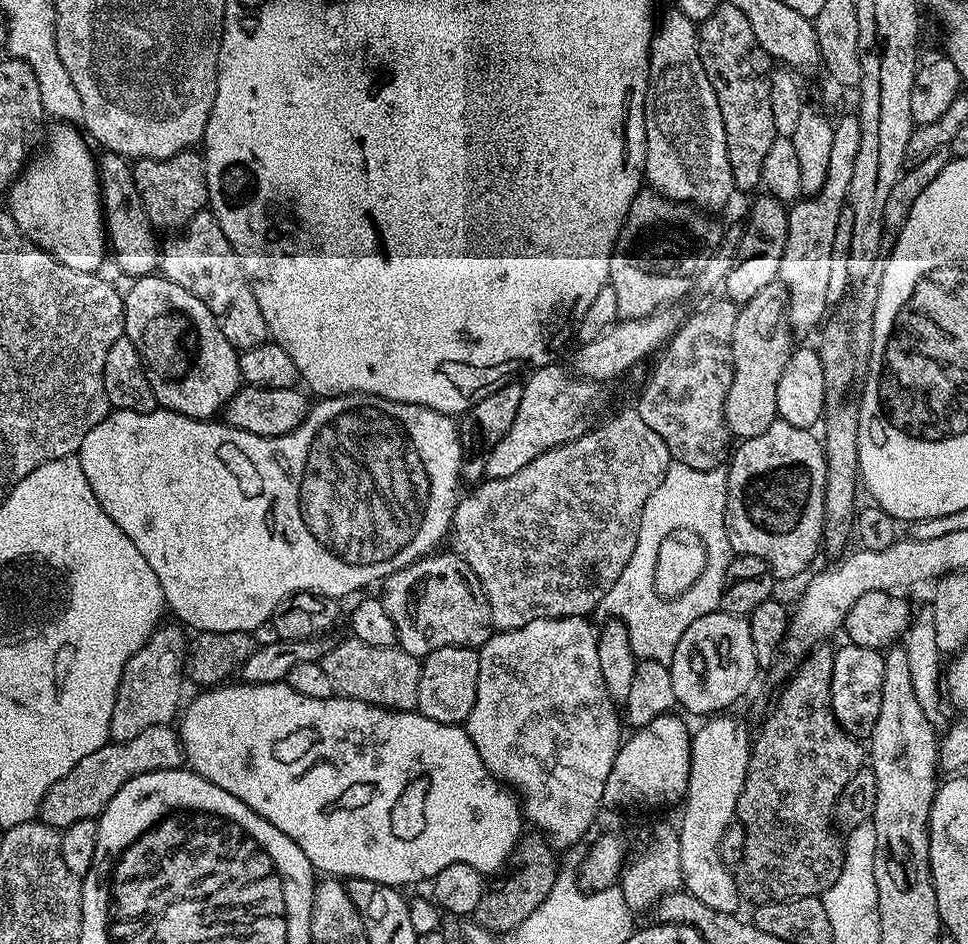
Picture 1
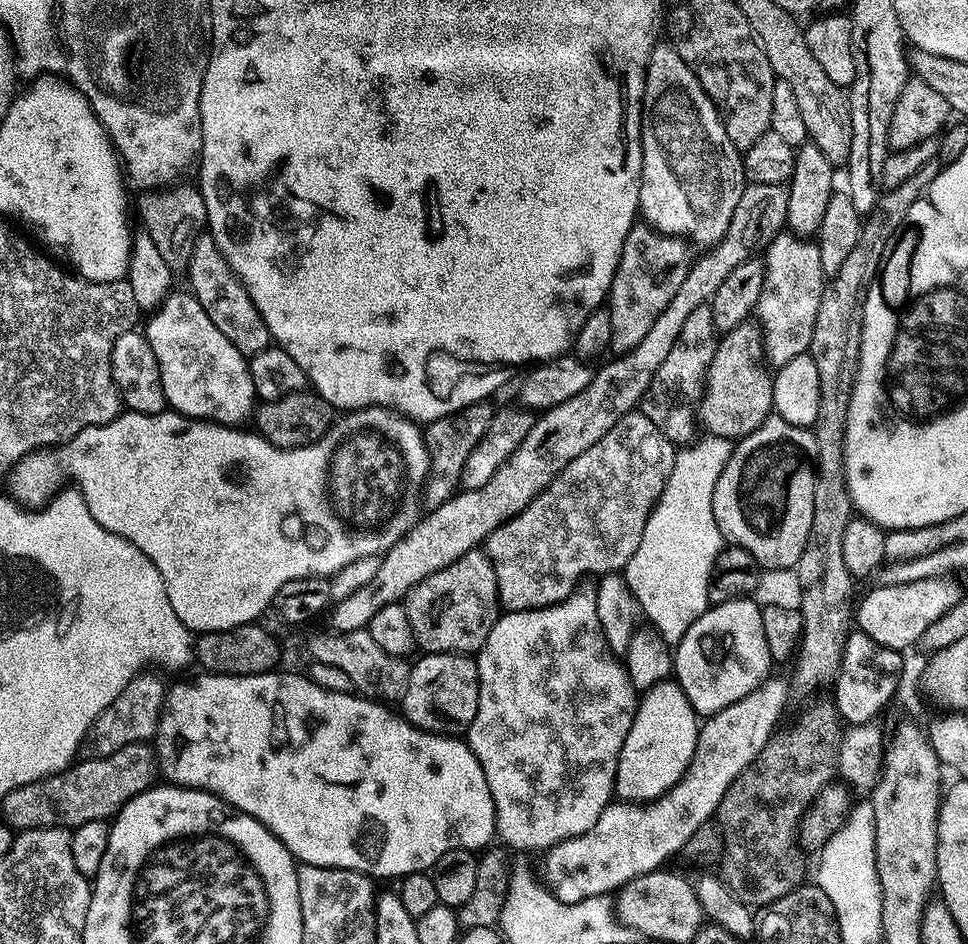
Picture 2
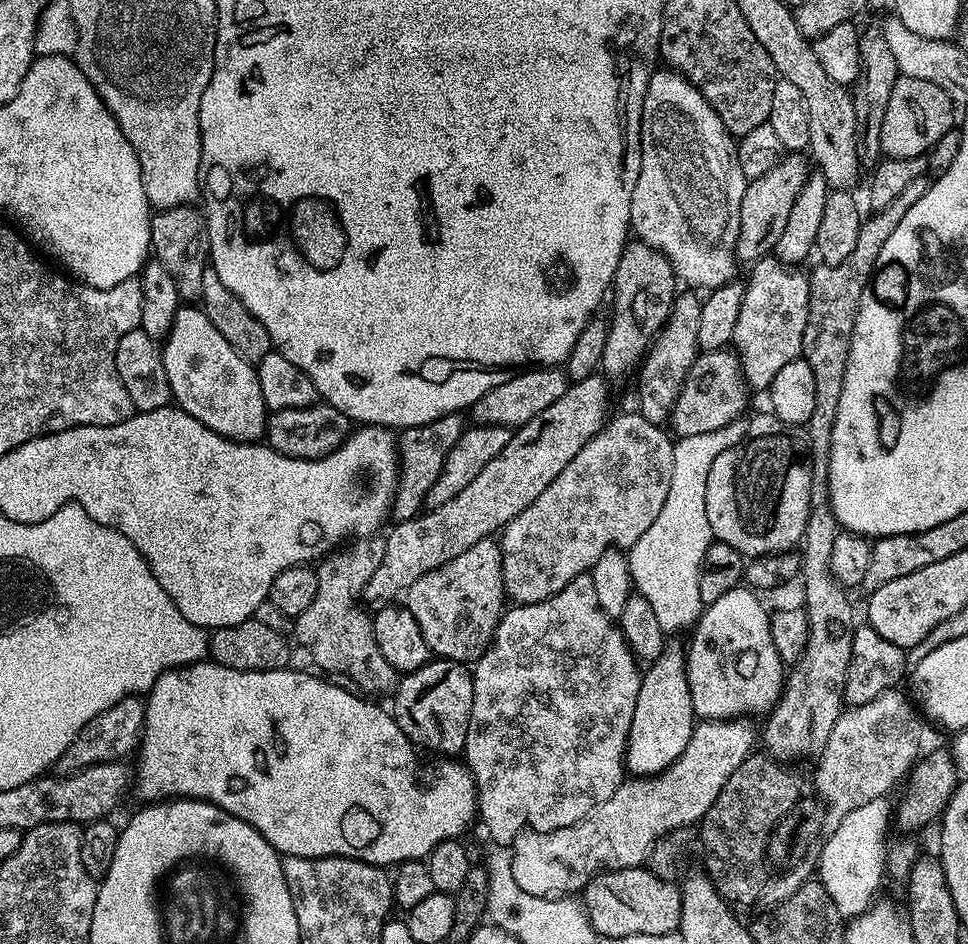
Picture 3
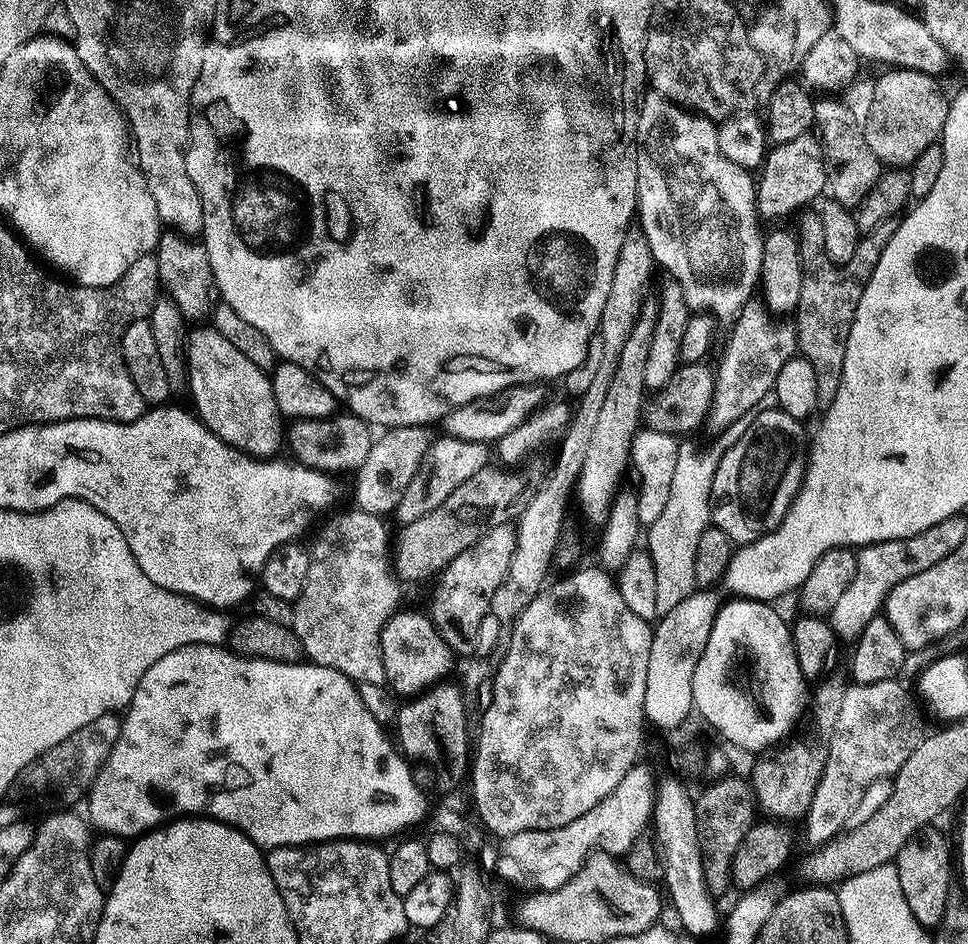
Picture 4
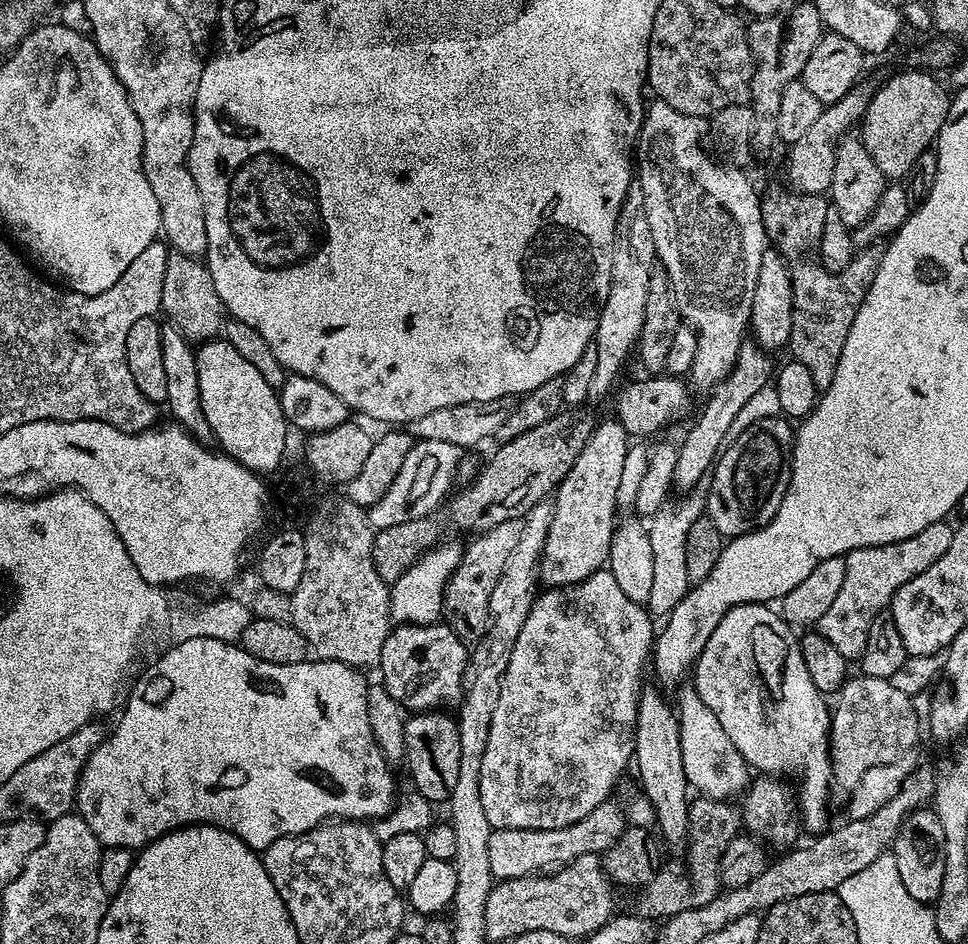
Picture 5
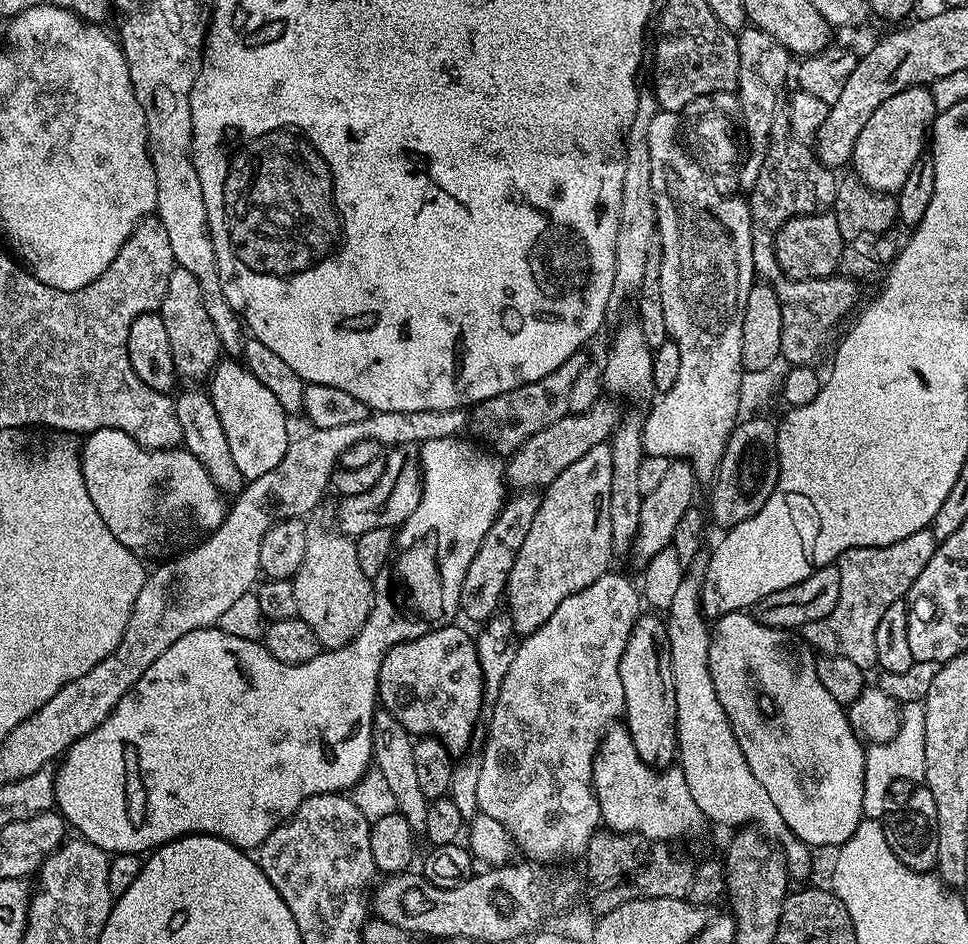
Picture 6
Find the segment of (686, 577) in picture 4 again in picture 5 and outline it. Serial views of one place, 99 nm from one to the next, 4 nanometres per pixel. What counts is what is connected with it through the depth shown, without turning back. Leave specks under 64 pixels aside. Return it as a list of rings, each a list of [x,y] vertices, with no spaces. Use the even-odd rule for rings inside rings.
[[[692,490],[680,501],[669,503],[651,517],[648,537],[650,546],[654,546],[654,582],[651,584],[647,609],[653,617],[664,618],[682,602],[682,598],[690,587],[686,578],[686,534],[690,526],[706,512],[706,496],[703,491]]]

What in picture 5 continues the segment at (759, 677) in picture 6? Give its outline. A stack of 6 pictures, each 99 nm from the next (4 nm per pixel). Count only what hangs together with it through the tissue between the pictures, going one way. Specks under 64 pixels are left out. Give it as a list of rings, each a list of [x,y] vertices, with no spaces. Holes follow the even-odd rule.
[[[767,603],[737,604],[729,608],[722,622],[714,626],[710,642],[706,642],[702,654],[696,659],[694,687],[702,702],[714,710],[722,730],[726,730],[730,742],[738,746],[749,769],[777,778],[800,776],[798,815],[807,831],[809,828],[812,834],[820,834],[829,827],[828,796],[833,795],[830,755],[832,718],[829,701],[828,704],[824,701],[827,700],[825,693],[820,692],[810,679],[806,662],[802,662],[797,633],[792,632],[795,631],[784,621],[779,611]]]

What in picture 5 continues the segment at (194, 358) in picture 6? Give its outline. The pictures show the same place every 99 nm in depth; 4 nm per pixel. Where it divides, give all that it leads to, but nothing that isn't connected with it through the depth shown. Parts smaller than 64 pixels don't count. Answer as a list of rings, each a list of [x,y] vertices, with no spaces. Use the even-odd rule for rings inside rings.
[[[169,251],[166,258],[166,278],[162,282],[162,302],[160,312],[168,315],[167,319],[190,342],[214,340],[221,335],[226,319],[226,309],[218,298],[218,290],[214,290],[214,278],[210,274],[207,263],[203,259],[187,256],[181,252]]]

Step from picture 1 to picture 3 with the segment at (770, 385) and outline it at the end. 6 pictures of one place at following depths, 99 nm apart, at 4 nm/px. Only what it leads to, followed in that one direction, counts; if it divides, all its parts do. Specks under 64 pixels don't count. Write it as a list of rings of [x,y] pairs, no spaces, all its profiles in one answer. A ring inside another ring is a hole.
[[[701,351],[690,366],[686,382],[672,407],[671,431],[677,437],[710,434],[710,430],[722,430],[722,426],[737,423],[748,404],[747,394],[749,395],[742,383],[740,361],[735,351]]]

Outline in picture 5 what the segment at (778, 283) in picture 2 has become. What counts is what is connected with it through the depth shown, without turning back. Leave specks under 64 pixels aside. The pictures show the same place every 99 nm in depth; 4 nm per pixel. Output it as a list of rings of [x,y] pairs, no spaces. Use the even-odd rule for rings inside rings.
[[[748,342],[741,347],[738,358],[734,366],[728,371],[728,376],[724,380],[717,380],[711,389],[708,401],[704,404],[704,413],[692,424],[692,429],[684,436],[680,448],[675,453],[673,485],[680,490],[692,490],[697,487],[700,479],[705,479],[709,470],[715,465],[718,459],[718,453],[725,447],[730,433],[733,431],[732,423],[736,416],[744,412],[744,407],[763,390],[769,387],[770,381],[774,376],[774,364],[772,368],[773,357],[765,352],[763,348],[755,343]],[[732,428],[732,429],[731,429]],[[729,431],[729,432],[728,432]],[[725,439],[725,440],[724,440]]]

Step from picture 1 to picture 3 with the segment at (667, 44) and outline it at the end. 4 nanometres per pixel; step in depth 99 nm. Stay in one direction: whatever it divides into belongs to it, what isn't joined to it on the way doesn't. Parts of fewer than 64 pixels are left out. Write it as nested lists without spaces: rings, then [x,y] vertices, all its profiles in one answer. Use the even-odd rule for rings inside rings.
[[[675,70],[653,71],[640,115],[640,173],[630,202],[631,231],[657,248],[672,264],[677,277],[693,289],[711,290],[737,279],[736,244],[740,240],[742,194],[748,181],[736,161],[737,141],[726,130],[706,98]]]

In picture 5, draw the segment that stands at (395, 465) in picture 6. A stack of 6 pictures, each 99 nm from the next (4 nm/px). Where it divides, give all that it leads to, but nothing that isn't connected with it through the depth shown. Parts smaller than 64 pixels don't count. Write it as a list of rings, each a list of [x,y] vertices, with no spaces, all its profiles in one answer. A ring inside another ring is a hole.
[[[416,440],[410,454],[406,454],[402,462],[402,470],[398,470],[398,478],[390,484],[390,490],[378,498],[366,509],[368,521],[373,530],[386,526],[399,526],[402,522],[414,522],[423,516],[433,515],[444,495],[449,495],[452,479],[456,476],[456,467],[460,464],[462,449],[450,446],[450,442],[430,442]],[[448,492],[448,493],[447,493]]]

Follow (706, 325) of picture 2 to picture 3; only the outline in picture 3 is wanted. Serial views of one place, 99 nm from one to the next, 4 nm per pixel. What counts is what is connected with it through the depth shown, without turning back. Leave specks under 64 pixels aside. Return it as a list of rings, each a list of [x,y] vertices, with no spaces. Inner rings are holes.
[[[684,291],[672,301],[672,313],[669,314],[660,335],[653,341],[638,370],[638,377],[640,376],[640,385],[636,388],[636,396],[640,399],[638,412],[651,424],[663,425],[671,417],[674,402],[686,382],[686,374],[701,351],[698,342],[698,318],[702,318],[700,309],[702,300],[695,291]]]

